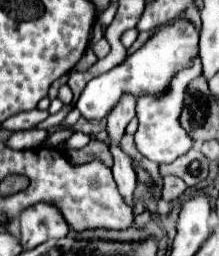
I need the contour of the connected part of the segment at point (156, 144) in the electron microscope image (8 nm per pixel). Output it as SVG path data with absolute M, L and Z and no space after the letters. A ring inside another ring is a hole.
M196 60L192 68L186 68L172 78L172 84L166 96L162 96L160 100L154 100L150 96L144 96L138 100L136 118L140 124L134 134L134 141L139 152L149 160L157 164L170 164L194 146L194 140L188 136L188 132L180 128L180 112L184 106L184 92L188 90L188 84L194 80L194 76L200 76L200 72L202 72L202 64L200 60Z

